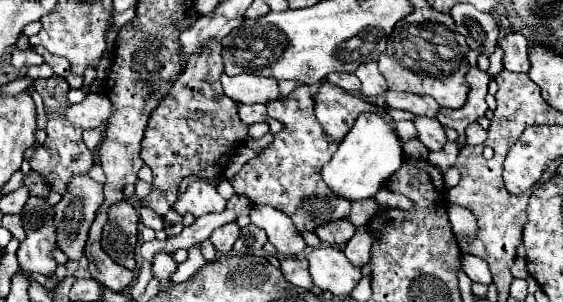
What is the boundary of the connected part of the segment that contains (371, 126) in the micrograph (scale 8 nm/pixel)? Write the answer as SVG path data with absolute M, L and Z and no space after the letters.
M359 115L349 135L339 143L333 159L321 169L321 179L335 195L347 201L363 201L383 189L383 181L401 167L401 161L403 149L395 131L377 115Z

